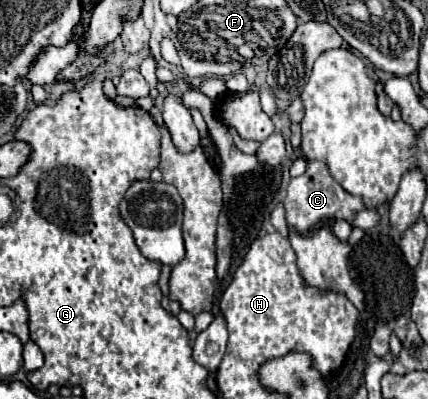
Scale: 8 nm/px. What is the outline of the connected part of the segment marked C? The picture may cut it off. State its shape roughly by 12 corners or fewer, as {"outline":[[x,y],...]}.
{"outline":[[323,163],[291,179],[289,227],[309,233],[347,219],[363,199],[343,191]]}

